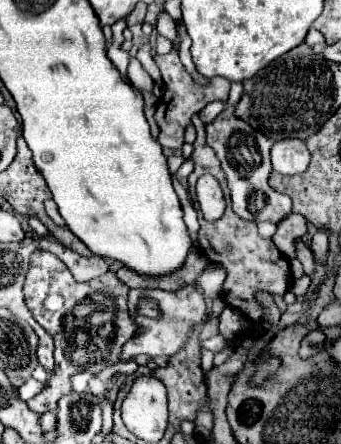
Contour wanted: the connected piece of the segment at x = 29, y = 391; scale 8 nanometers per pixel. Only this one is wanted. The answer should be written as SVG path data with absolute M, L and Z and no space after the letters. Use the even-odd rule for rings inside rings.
M29 378L18 390L18 396L23 401L27 401L32 397L36 396L46 388L46 383L40 383L34 378Z

